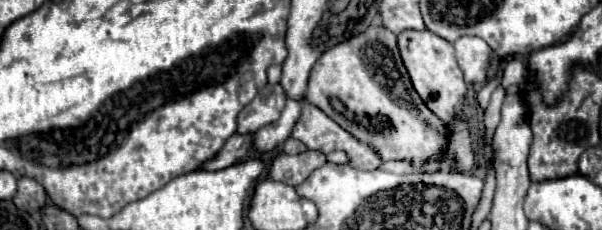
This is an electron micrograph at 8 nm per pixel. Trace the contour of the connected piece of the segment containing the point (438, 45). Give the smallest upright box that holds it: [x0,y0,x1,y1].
[397,30,467,120]

